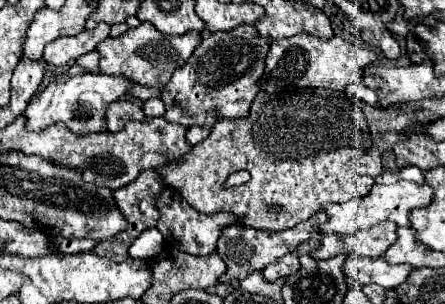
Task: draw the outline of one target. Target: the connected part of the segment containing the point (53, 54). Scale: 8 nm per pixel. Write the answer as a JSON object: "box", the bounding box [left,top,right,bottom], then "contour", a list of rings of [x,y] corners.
{"box":[43,22,111,66],"contour":[[[101,22],[101,24],[97,24],[97,28],[83,30],[77,36],[57,38],[49,46],[45,46],[43,60],[51,66],[67,66],[69,60],[77,60],[79,56],[93,52],[97,48],[97,44],[109,36],[109,30],[111,28]]]}

